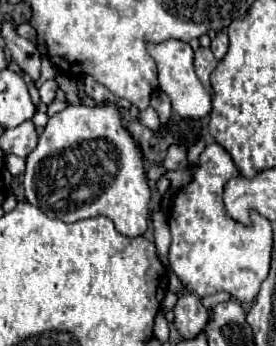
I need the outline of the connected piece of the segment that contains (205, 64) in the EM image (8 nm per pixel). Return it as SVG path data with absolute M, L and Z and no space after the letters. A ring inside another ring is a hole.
M199 48L195 52L195 72L197 72L197 76L199 76L199 80L207 92L211 92L209 76L215 70L215 66L217 66L217 60L209 48Z

